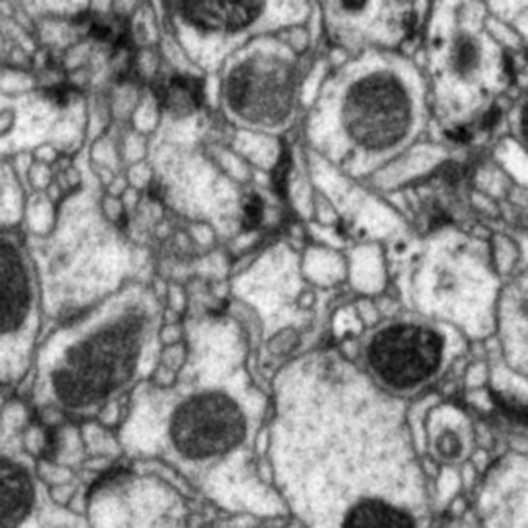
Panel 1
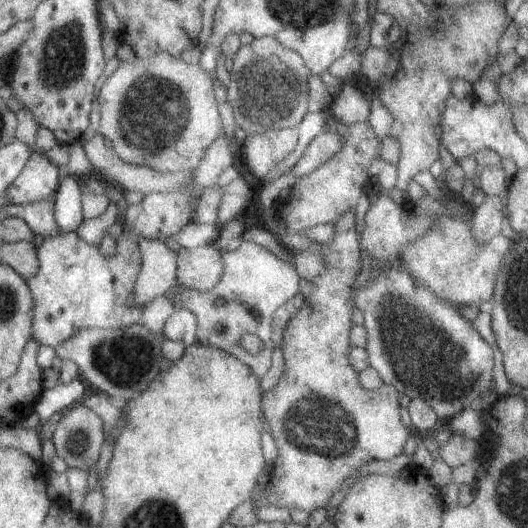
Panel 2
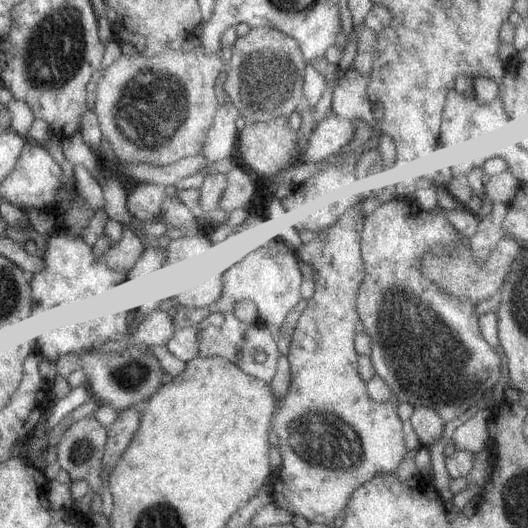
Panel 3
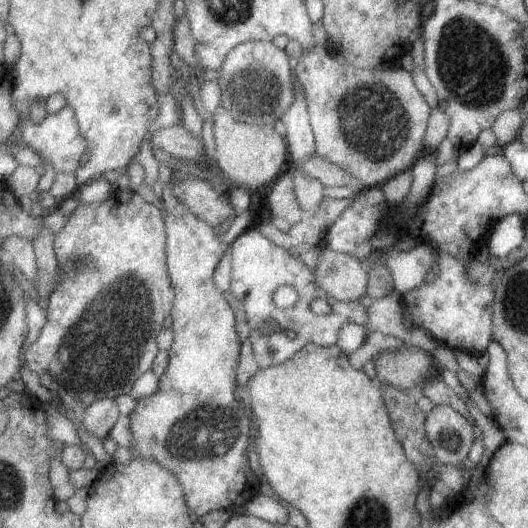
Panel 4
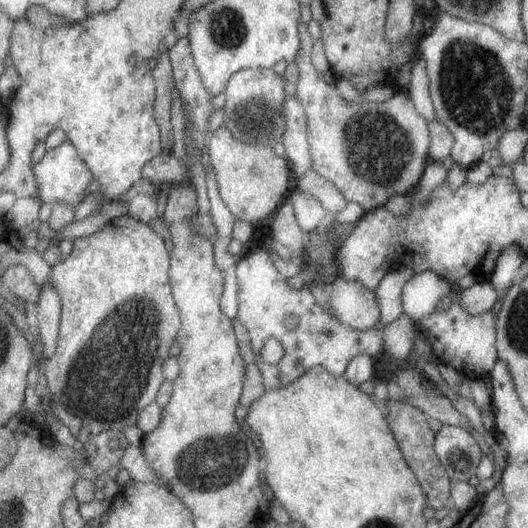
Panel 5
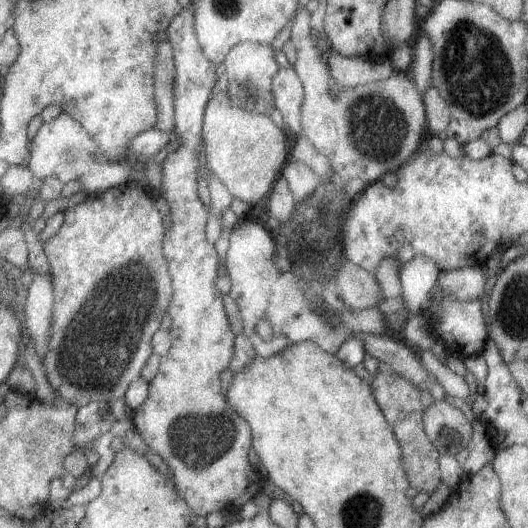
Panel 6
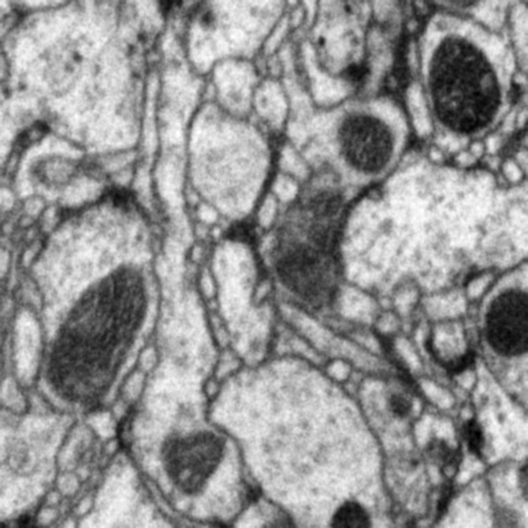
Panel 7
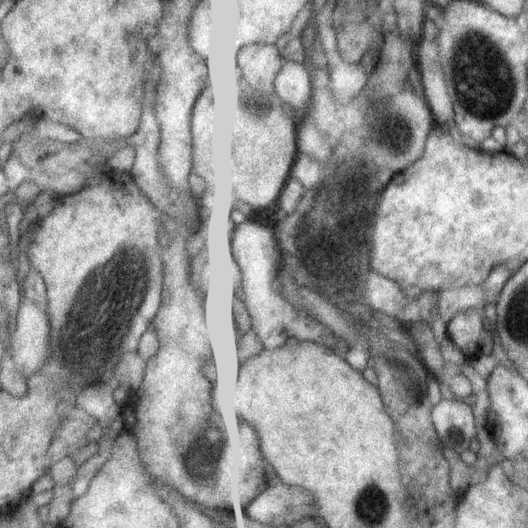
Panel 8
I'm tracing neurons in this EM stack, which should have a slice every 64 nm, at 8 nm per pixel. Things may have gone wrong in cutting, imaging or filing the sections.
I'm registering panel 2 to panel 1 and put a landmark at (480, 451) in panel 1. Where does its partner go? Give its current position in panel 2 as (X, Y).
(47, 451)

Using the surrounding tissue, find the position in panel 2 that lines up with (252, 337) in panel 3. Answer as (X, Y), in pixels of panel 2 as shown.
(248, 325)

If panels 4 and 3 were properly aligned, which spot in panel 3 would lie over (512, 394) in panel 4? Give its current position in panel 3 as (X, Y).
(19, 405)

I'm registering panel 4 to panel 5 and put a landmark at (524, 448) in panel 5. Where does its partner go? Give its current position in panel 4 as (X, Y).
(514, 428)

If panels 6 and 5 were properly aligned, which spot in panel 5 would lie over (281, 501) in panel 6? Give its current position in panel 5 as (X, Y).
(293, 526)

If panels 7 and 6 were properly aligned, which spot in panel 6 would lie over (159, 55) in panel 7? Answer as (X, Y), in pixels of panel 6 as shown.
(174, 39)

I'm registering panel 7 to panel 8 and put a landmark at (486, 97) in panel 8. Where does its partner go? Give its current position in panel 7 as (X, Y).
(467, 110)

